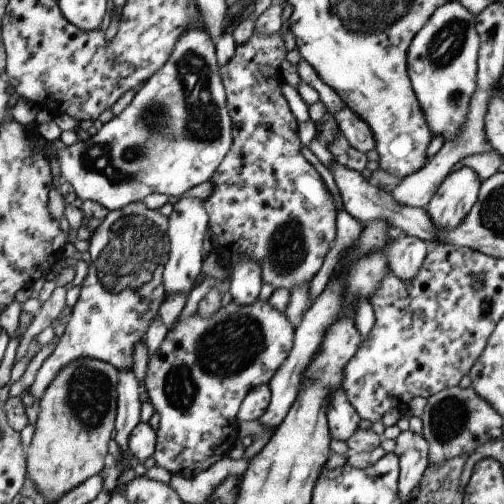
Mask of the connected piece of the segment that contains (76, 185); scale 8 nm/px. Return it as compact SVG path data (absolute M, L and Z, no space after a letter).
M185 27L163 66L149 76L131 102L108 122L98 124L96 134L85 141L76 140L58 154L60 181L68 182L81 201L92 200L108 211L141 201L154 192L179 198L185 190L209 181L232 143L231 121L214 43L204 28Z

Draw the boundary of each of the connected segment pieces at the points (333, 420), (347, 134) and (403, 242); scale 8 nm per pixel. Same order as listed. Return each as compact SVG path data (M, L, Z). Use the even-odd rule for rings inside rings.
M341 388L330 397L325 416L330 438L344 442L357 430L360 420Z
M351 109L342 110L333 115L336 128L339 129L347 142L358 151L369 152L374 148L375 139L363 120Z
M403 231L395 232L391 238L392 243L386 250L390 272L402 281L409 281L423 264L428 245Z

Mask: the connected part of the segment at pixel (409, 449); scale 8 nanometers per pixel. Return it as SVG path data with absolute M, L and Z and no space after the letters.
M401 431L395 438L393 454L398 458L398 495L405 502L428 465L428 444L420 433Z

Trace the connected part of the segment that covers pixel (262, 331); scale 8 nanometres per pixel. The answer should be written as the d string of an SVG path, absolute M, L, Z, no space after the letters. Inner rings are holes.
M259 299L245 306L231 301L211 316L201 318L193 314L187 321L169 328L159 350L148 359L144 378L147 398L159 415L154 464L186 481L231 453L238 446L238 438L230 423L236 418L243 397L252 388L270 381L289 354L293 335L288 318Z

